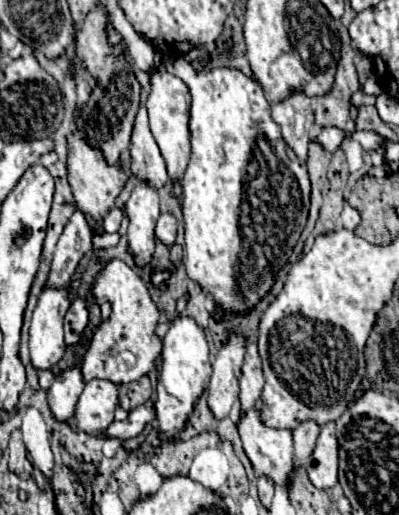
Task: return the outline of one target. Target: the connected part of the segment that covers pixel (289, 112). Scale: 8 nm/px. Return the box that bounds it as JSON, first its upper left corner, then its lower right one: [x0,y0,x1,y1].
[271,92,313,160]

